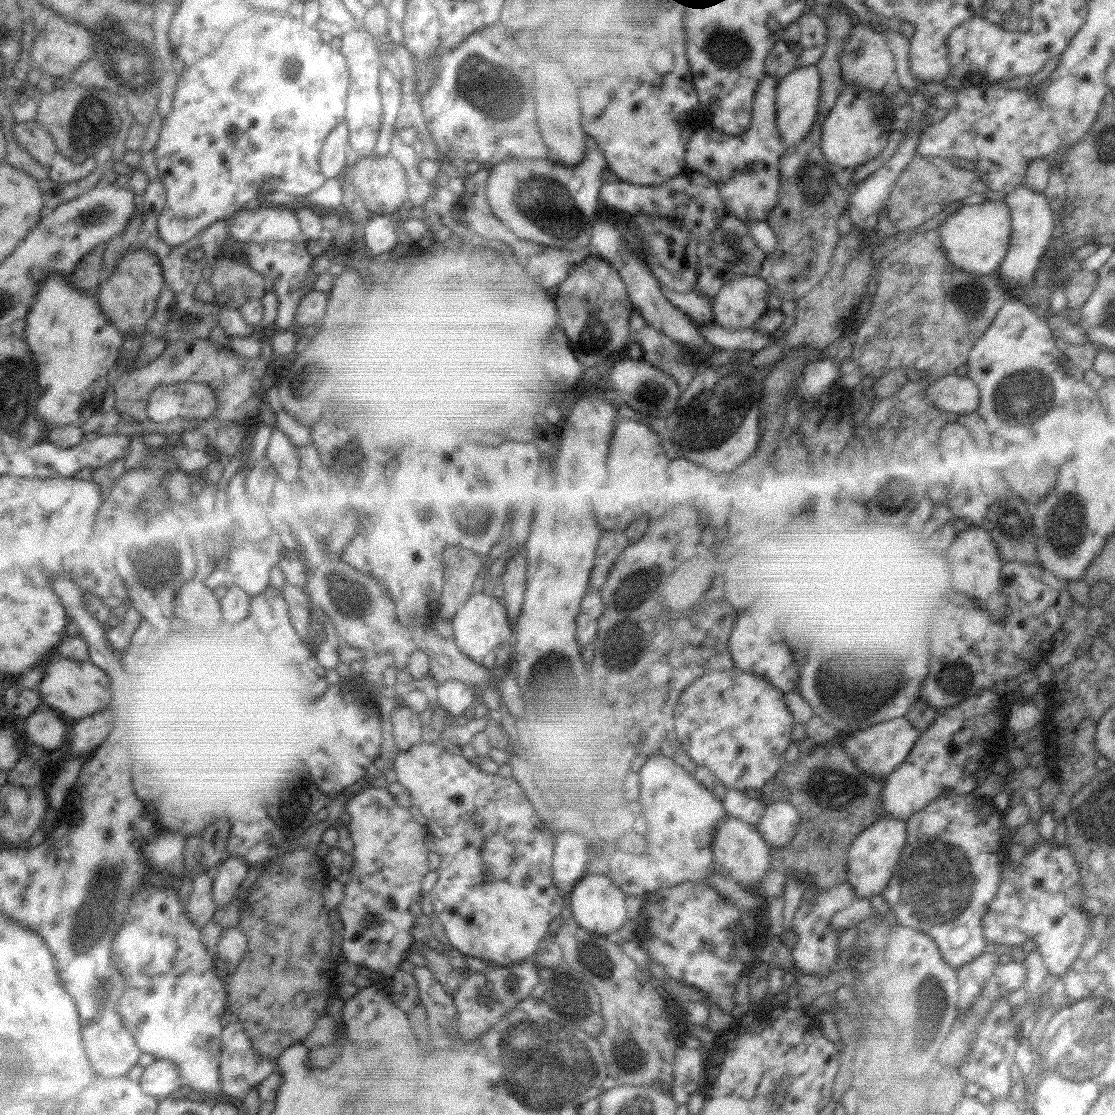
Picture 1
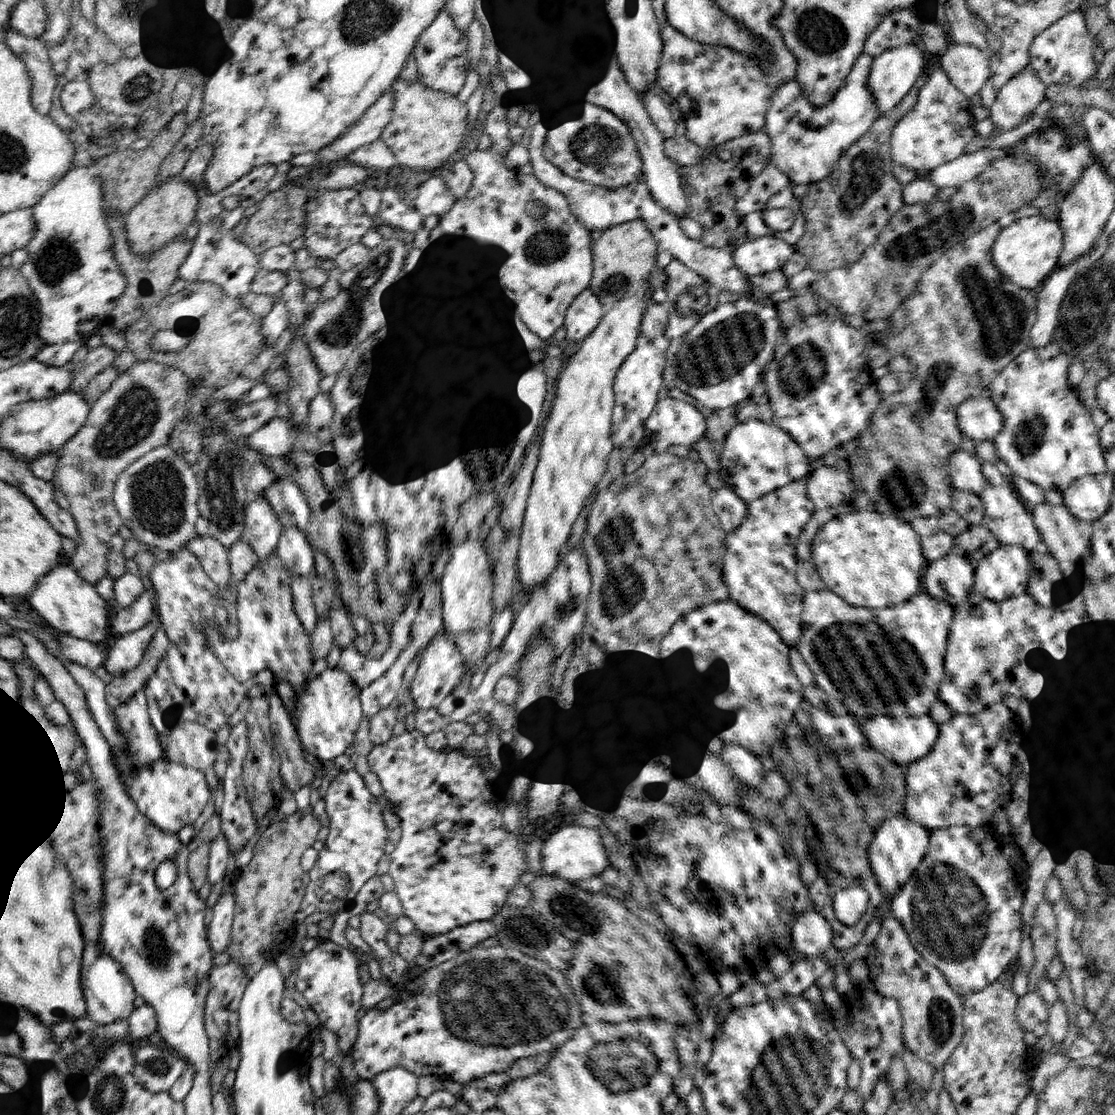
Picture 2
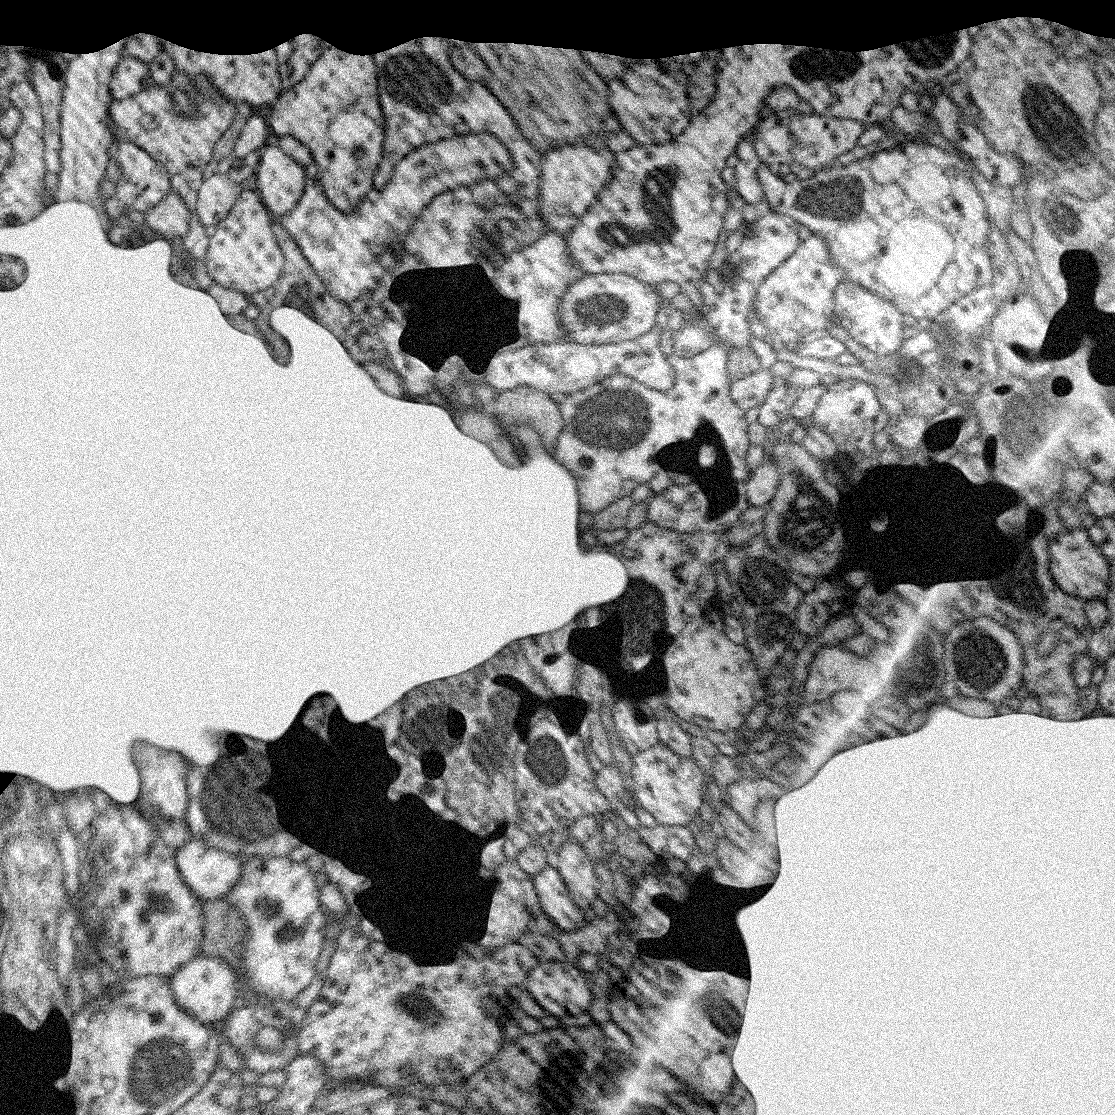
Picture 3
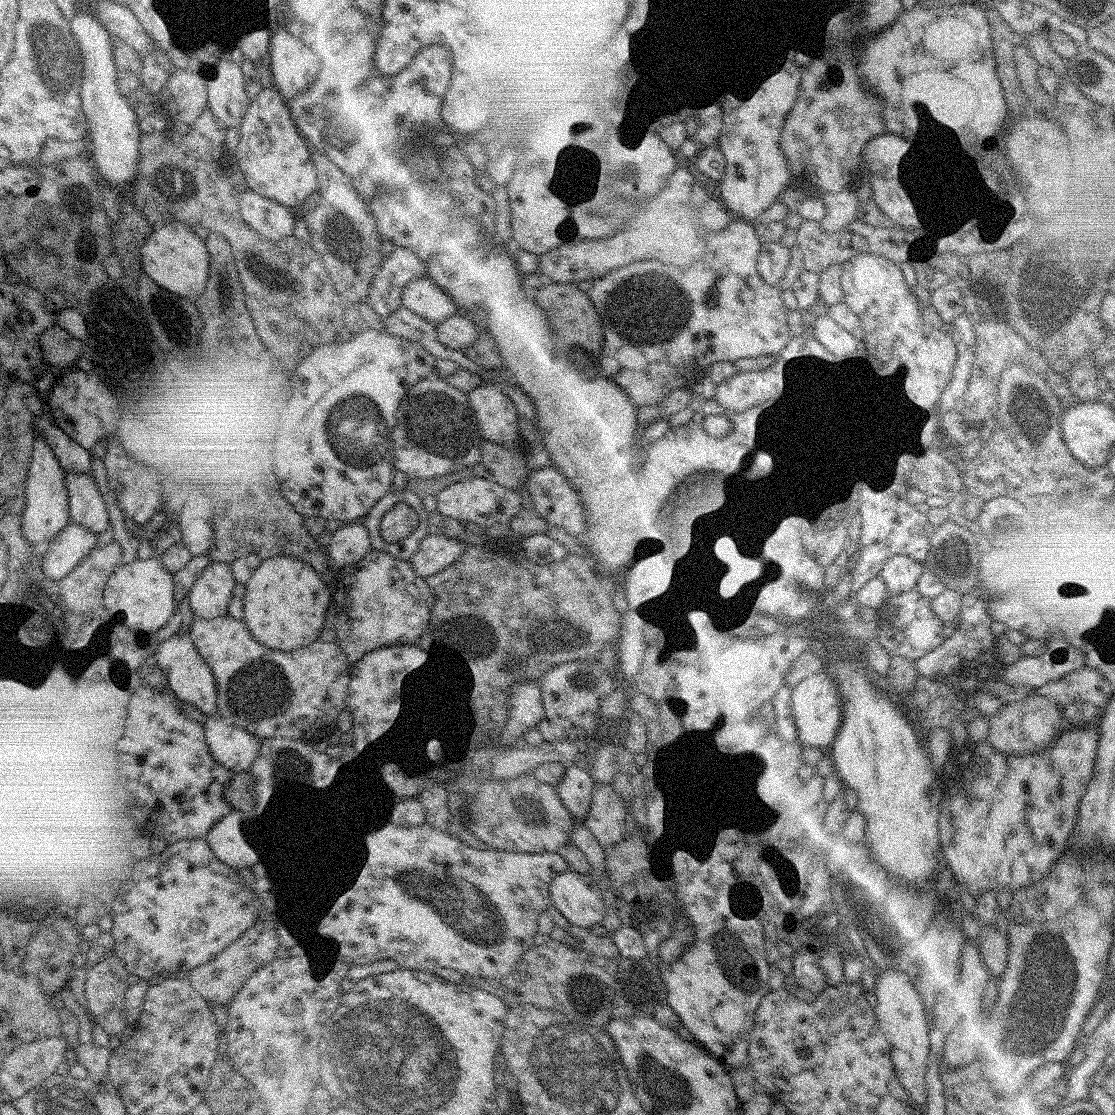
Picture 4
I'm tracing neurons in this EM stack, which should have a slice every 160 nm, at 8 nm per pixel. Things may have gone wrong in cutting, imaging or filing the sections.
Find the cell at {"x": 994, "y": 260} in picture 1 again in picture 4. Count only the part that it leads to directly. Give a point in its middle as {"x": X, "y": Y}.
{"x": 176, "y": 258}

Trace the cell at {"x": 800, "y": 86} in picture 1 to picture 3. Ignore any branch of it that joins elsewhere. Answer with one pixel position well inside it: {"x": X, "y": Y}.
{"x": 282, "y": 186}

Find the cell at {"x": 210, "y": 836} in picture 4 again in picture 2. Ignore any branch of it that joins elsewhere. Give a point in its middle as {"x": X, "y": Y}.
{"x": 899, "y": 845}

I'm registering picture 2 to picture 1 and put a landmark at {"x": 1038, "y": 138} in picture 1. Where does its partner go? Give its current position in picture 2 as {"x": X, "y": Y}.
{"x": 1103, "y": 157}

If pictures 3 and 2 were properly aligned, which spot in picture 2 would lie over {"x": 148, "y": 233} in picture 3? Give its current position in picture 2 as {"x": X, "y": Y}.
{"x": 1049, "y": 104}

